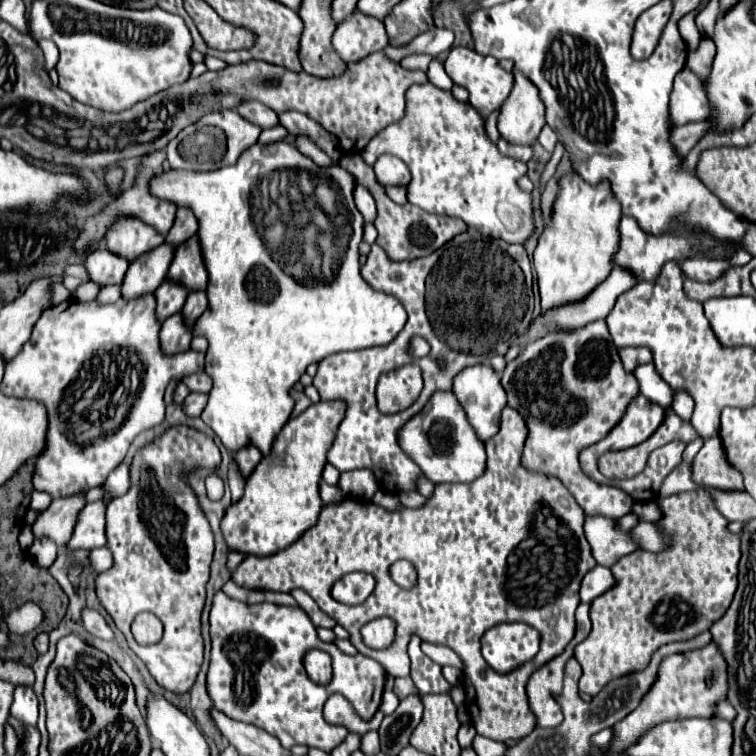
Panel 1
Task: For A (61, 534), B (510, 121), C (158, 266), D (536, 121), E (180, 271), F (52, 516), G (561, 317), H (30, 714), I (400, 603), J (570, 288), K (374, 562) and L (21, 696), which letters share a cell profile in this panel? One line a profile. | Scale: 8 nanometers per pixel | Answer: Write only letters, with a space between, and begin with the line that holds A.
A F
B D
C
E
G
H L
I K
J

